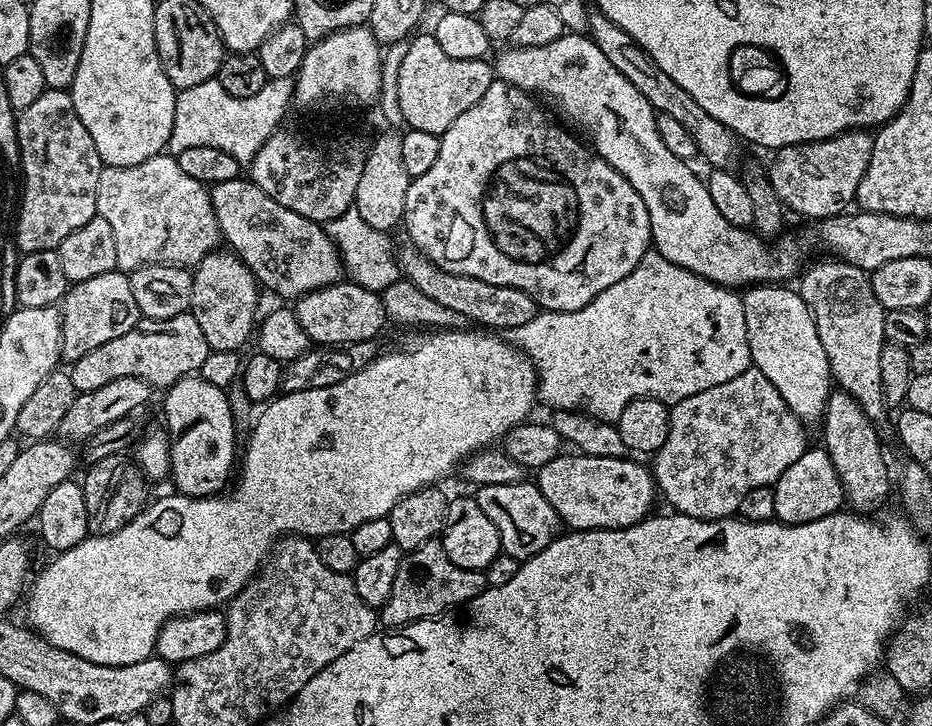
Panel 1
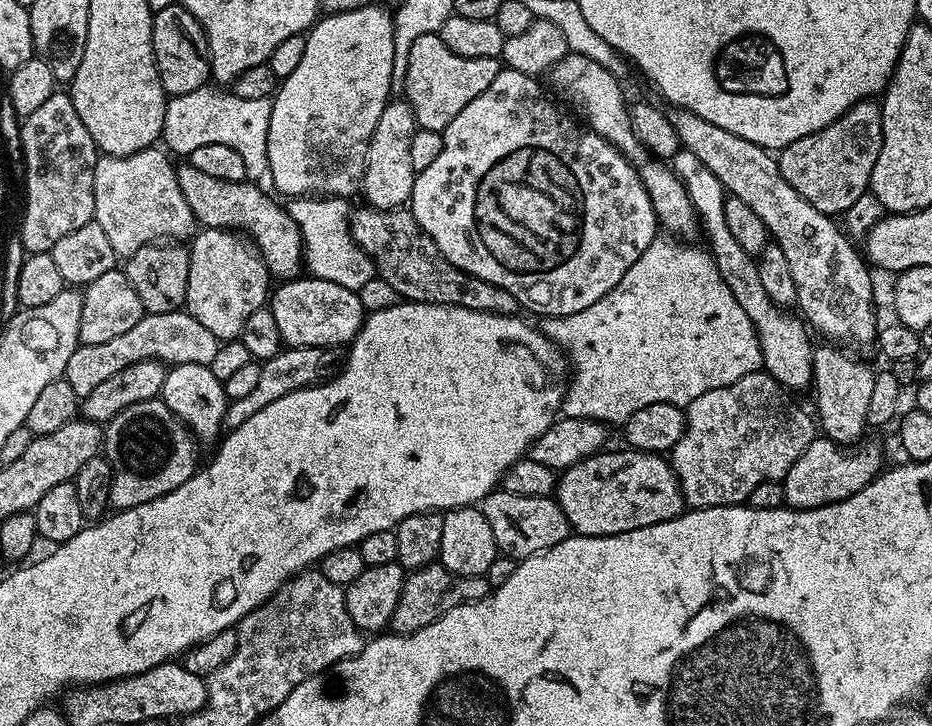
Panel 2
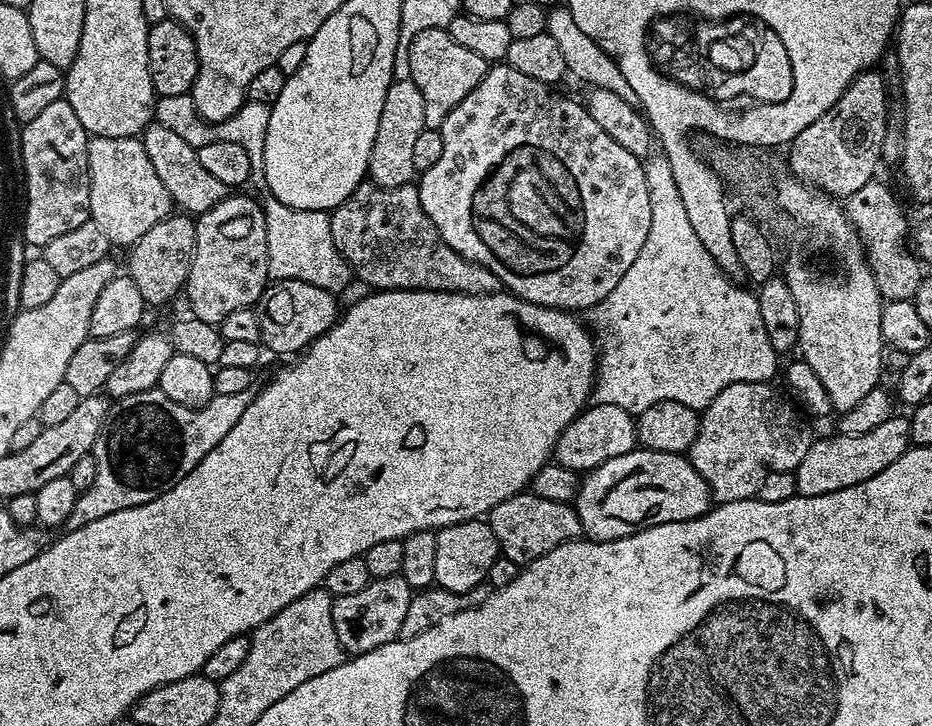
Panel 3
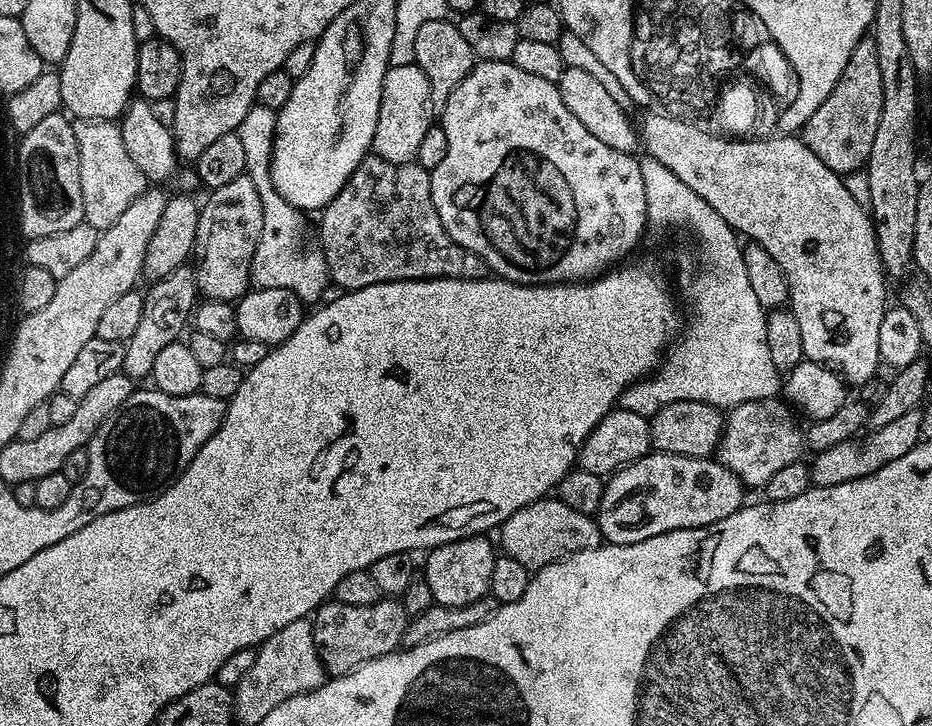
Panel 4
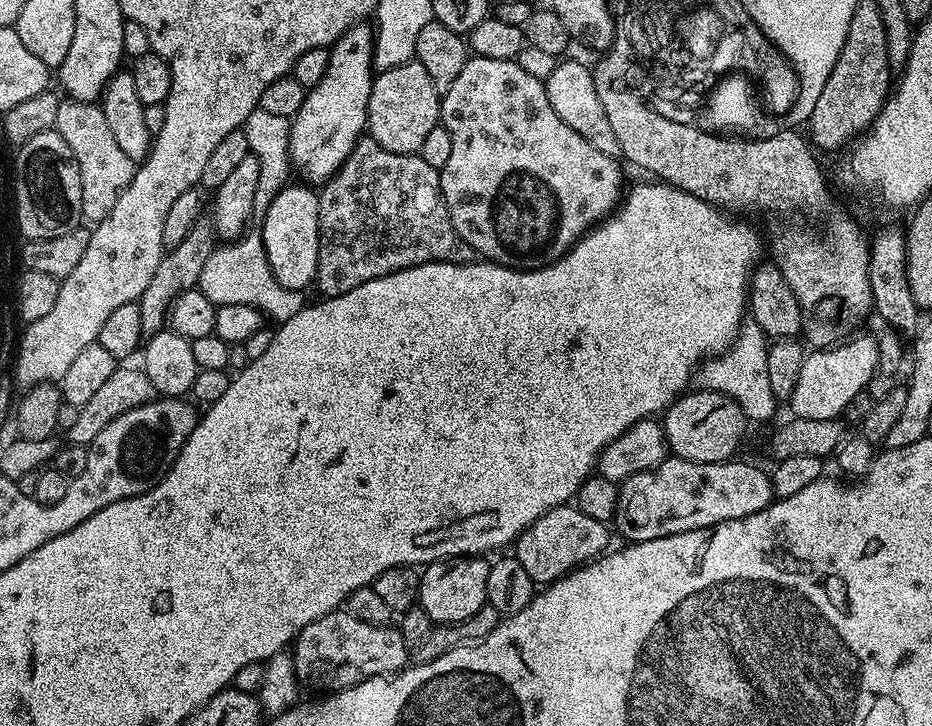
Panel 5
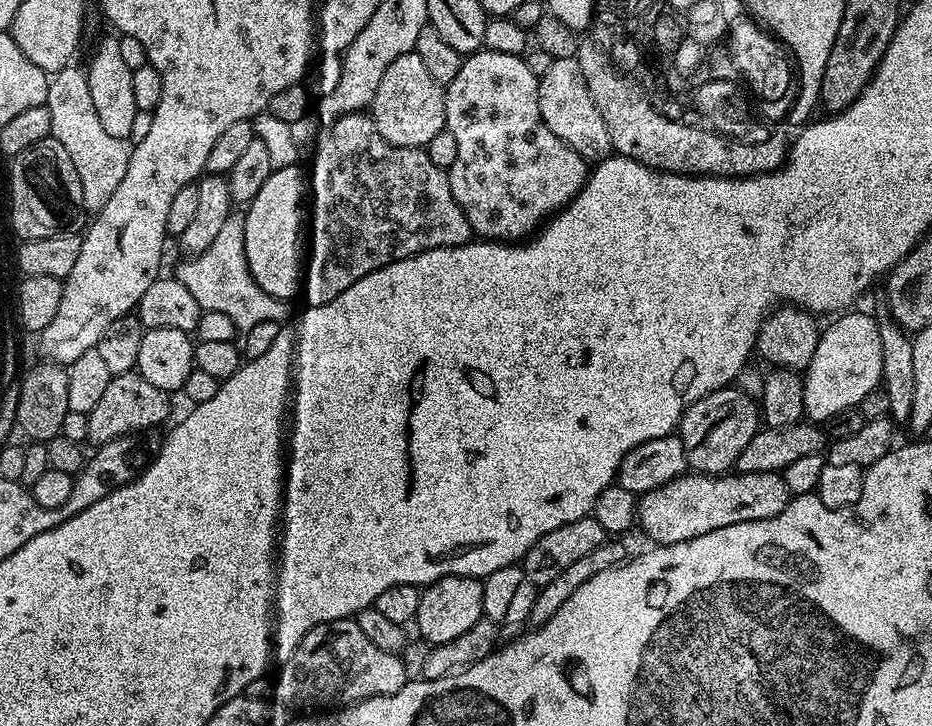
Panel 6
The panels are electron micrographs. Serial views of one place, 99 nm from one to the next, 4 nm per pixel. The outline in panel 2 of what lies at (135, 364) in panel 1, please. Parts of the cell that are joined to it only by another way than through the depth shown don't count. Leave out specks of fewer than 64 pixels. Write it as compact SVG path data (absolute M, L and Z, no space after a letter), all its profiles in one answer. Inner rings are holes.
M187 310L179 312L149 312L126 334L118 334L118 338L110 338L110 342L97 344L80 344L70 354L70 362L66 362L63 379L74 386L77 398L90 394L90 390L98 390L106 378L114 378L118 370L126 370L126 366L134 366L143 360L159 360L165 366L174 364L207 364L212 365L214 358L220 353L221 341L198 322Z

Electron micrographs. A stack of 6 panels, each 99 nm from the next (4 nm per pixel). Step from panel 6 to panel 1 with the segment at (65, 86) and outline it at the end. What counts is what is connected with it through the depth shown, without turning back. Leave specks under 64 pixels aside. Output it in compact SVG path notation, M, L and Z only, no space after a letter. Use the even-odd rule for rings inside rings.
M172 154L146 158L146 162L138 162L138 166L101 167L96 214L110 222L110 231L114 234L114 251L118 254L116 267L125 274L147 264L194 266L206 254L217 251L222 244L209 189L198 182L198 178L190 178L190 174L185 174Z

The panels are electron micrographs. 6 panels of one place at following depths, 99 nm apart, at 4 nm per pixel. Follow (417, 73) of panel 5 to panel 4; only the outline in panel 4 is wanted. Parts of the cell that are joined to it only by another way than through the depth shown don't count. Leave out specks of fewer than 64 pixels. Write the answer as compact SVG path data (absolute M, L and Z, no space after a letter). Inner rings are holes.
M416 63L406 66L389 66L386 78L382 78L382 98L378 126L374 130L372 152L386 162L411 164L418 154L418 146L426 130L434 126L434 109L430 94L430 78L422 74Z

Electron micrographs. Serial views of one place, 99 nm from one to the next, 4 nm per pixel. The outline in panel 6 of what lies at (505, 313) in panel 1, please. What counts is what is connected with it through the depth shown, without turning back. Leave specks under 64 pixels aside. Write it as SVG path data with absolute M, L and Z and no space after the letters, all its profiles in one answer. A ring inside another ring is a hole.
M367 111L339 116L331 128L323 129L314 151L312 172L310 168L310 251L302 277L307 307L334 302L342 290L350 290L354 282L390 262L435 248L462 246L473 239L470 222L450 190L447 171L434 166L424 148L403 148L386 142Z

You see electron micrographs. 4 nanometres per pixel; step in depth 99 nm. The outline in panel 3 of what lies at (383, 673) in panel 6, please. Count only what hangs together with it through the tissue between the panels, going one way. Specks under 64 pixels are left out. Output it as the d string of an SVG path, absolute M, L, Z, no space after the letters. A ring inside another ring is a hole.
M397 574L369 580L365 588L358 590L358 594L335 597L332 602L334 634L338 634L338 642L345 653L369 652L397 639L402 630L402 618L406 618L406 610L410 610L413 595L414 589Z

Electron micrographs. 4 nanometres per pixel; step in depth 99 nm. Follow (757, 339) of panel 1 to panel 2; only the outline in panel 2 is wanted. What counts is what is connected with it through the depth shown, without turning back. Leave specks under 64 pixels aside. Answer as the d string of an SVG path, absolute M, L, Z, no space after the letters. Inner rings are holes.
M682 150L672 161L673 169L683 183L691 205L694 206L701 229L705 230L708 238L709 251L718 266L718 272L722 280L734 294L746 316L750 318L755 332L759 334L760 349L763 352L763 367L768 374L775 378L785 389L795 392L800 388L807 389L811 385L813 374L813 351L805 325L797 318L790 317L785 311L773 302L766 290L763 289L762 280L758 276L756 260L746 254L746 250L739 246L730 231L726 221L725 202L727 193L721 182L714 174L710 173L702 162ZM804 328L805 330L804 330ZM808 335L808 336L807 336Z

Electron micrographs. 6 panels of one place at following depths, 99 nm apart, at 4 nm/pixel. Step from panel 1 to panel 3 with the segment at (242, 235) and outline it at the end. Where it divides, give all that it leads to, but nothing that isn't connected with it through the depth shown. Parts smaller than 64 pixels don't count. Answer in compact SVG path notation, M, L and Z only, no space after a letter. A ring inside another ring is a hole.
M153 122L144 129L142 139L146 154L150 158L150 162L153 163L158 178L162 178L162 186L166 186L173 205L181 213L199 214L205 212L229 196L230 189L222 182L218 182L218 178L213 178L204 169L202 162L198 162L196 149L191 148L186 142L182 142L182 138L178 138L178 134L174 134L174 130L166 130L166 126Z

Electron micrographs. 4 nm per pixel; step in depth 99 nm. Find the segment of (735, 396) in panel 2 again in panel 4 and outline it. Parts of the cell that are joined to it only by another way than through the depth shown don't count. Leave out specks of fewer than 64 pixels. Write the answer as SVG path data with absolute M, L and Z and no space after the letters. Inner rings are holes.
M780 398L742 402L724 417L724 433L718 449L720 463L744 483L745 489L763 489L777 470L801 459L800 451L805 451L806 436L795 418L793 409Z

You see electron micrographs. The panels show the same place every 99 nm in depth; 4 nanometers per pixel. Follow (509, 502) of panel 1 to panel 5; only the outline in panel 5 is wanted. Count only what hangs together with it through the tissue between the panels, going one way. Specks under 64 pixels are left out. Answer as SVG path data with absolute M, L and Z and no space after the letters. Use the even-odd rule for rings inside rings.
M571 503L561 504L560 507L542 514L542 518L534 521L514 541L514 555L518 562L522 562L526 574L530 574L533 585L547 586L605 555L610 548L608 528L605 521L582 514L582 510Z

